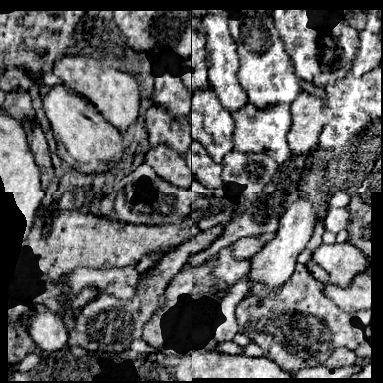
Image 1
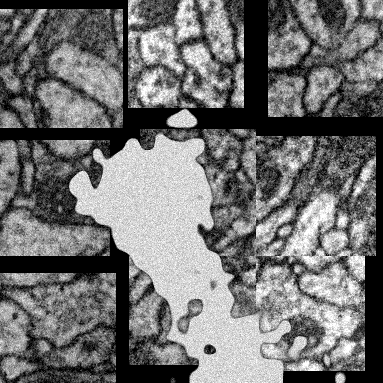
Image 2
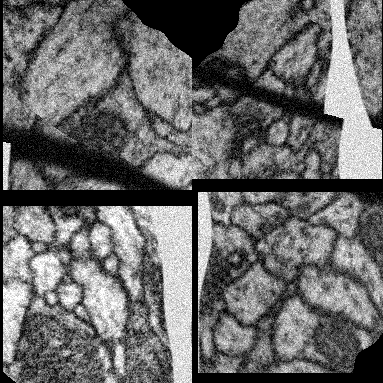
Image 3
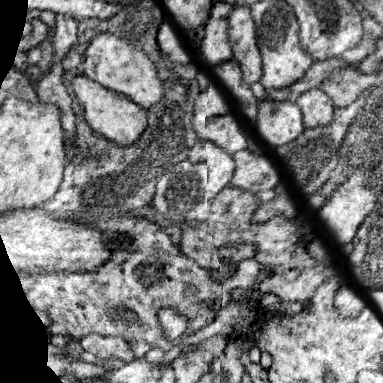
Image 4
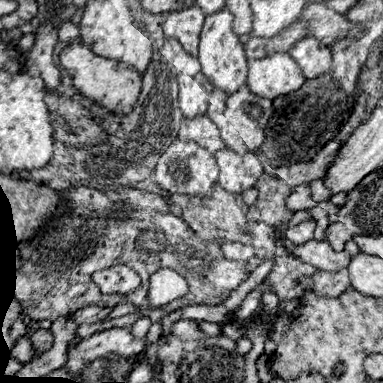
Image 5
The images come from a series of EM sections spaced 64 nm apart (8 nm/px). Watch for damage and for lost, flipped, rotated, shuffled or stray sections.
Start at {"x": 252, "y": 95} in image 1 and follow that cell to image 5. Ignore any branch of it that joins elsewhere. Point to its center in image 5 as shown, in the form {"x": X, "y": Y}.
{"x": 277, "y": 7}

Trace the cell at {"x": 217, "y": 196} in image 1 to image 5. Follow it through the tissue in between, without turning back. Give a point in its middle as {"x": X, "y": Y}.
{"x": 237, "y": 173}

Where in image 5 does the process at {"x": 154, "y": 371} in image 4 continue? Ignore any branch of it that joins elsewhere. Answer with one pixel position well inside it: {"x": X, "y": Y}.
{"x": 117, "y": 341}

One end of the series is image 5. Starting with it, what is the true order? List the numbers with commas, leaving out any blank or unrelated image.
5, 4, 3, 2, 1

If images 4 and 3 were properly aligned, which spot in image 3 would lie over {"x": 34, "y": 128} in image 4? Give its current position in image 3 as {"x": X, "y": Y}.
{"x": 186, "y": 96}

